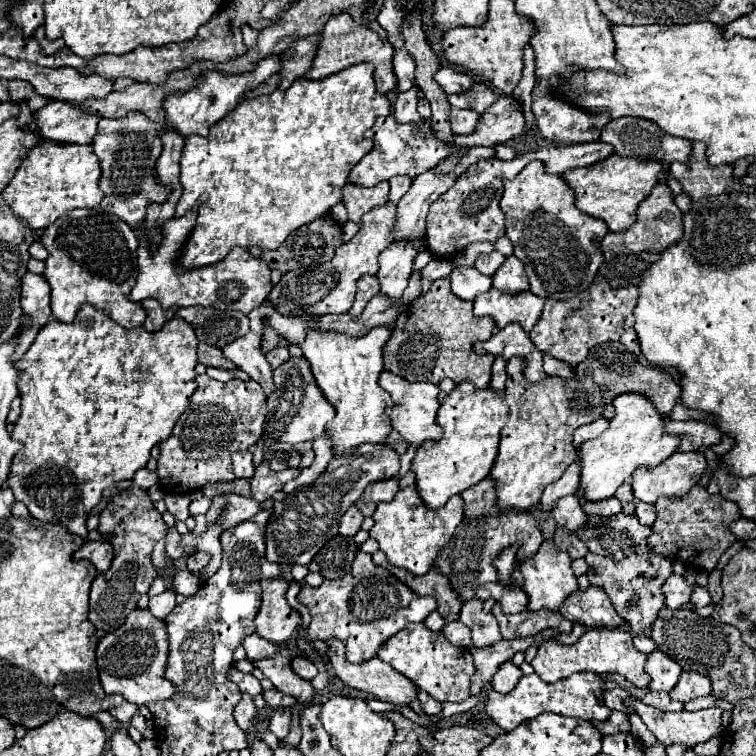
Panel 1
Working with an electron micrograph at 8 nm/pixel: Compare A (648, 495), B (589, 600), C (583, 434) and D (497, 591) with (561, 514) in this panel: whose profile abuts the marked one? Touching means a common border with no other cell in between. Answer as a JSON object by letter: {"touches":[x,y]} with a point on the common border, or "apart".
{"A":"apart","B":"apart","C":"apart","D":"apart"}

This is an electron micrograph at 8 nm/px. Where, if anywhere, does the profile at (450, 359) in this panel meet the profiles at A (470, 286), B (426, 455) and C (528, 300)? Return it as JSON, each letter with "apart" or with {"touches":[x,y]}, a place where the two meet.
{"A":{"touches":[455,293]},"B":{"touches":[473,383]},"C":{"touches":[483,316]}}

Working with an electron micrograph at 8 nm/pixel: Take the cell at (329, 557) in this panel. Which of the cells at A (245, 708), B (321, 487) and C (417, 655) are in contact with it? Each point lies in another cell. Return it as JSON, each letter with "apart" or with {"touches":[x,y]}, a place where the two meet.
{"A":"apart","B":{"touches":[321,547]},"C":"apart"}

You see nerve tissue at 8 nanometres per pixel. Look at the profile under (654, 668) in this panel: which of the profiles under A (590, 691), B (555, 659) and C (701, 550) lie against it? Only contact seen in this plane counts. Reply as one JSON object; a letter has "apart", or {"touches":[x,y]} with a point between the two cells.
{"A":"apart","B":{"touches":[647,672]},"C":"apart"}

